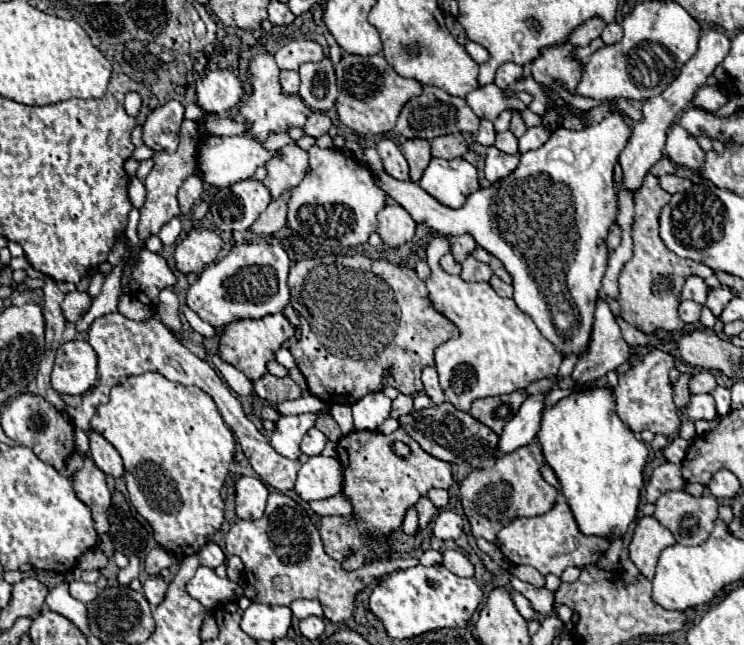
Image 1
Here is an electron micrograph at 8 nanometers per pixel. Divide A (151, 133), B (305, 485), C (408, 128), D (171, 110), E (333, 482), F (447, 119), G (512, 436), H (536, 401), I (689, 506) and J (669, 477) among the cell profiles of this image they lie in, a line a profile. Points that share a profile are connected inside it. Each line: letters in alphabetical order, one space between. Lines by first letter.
A D
B E
C F
G H
I
J

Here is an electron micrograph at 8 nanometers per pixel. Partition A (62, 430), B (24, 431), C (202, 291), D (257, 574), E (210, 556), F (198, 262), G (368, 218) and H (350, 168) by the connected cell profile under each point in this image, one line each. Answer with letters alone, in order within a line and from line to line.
A B
C
D
E
F
G H

